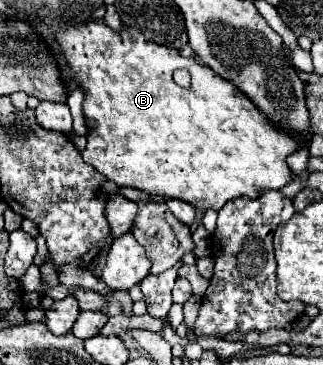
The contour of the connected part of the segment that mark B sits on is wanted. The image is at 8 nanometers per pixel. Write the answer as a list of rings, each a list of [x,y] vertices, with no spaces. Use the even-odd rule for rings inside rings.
[[[92,20],[88,24],[80,24],[80,26],[72,26],[66,30],[60,30],[56,34],[56,42],[64,54],[64,60],[68,64],[68,68],[72,70],[72,80],[78,84],[78,88],[82,88],[84,92],[84,118],[90,122],[90,132],[88,132],[88,146],[82,152],[82,158],[86,164],[94,166],[96,170],[100,170],[102,174],[106,174],[108,180],[116,182],[118,186],[130,186],[130,188],[138,188],[142,192],[148,194],[160,194],[166,198],[178,198],[184,202],[194,204],[196,208],[212,208],[212,210],[220,210],[228,200],[238,198],[238,196],[248,196],[248,198],[256,198],[260,196],[264,190],[270,188],[282,188],[292,180],[290,168],[286,166],[286,154],[290,154],[290,150],[294,150],[294,138],[286,138],[286,134],[278,134],[278,130],[270,130],[270,126],[266,126],[266,118],[262,118],[262,114],[258,114],[258,110],[254,110],[254,104],[228,80],[224,80],[222,76],[214,74],[208,66],[196,62],[194,58],[184,58],[180,56],[178,50],[174,48],[166,48],[162,44],[150,42],[144,38],[144,34],[140,30],[132,30],[132,28],[122,28],[122,30],[112,30],[104,20]],[[176,68],[186,68],[190,72],[190,88],[182,88],[174,82],[172,74]]]

